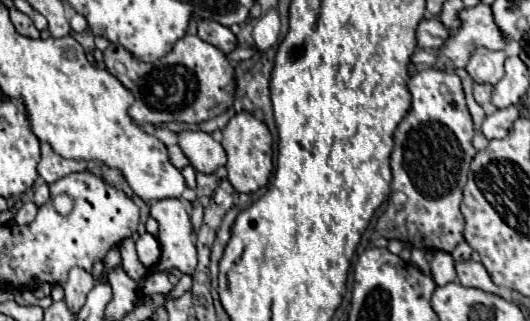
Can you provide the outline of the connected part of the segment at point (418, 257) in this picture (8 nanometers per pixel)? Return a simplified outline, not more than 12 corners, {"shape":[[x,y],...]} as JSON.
{"shape":[[411,250],[411,264],[431,276],[431,268],[423,250]]}

